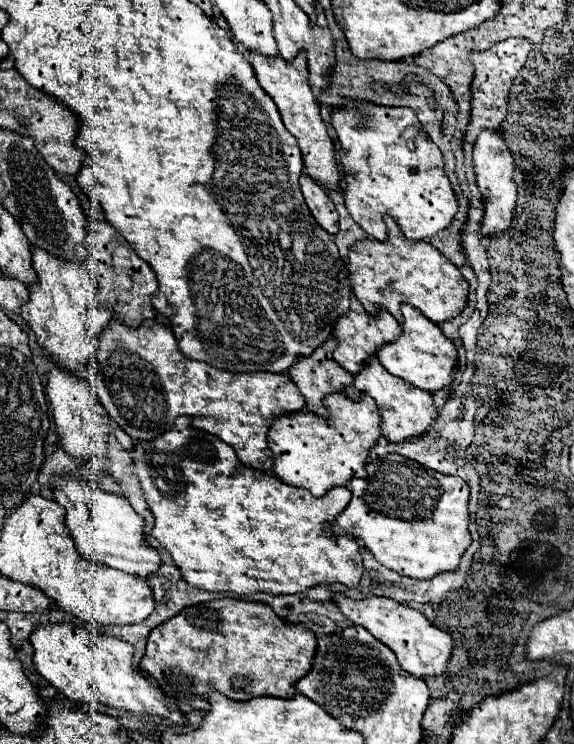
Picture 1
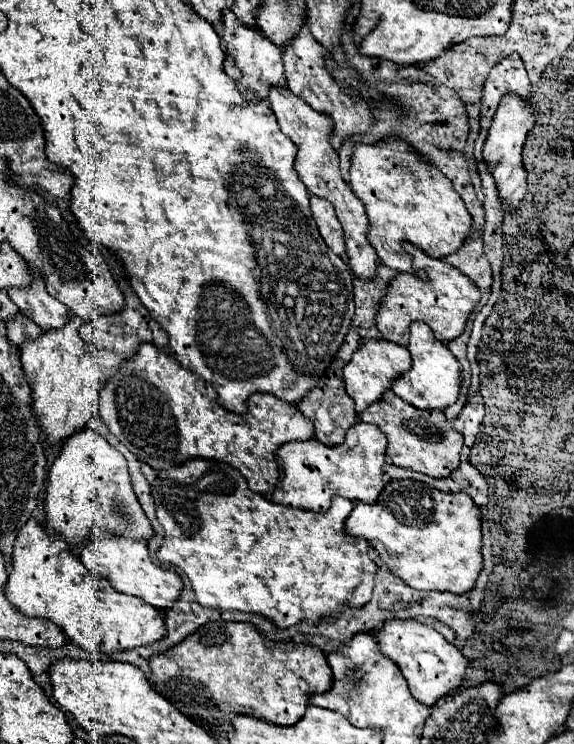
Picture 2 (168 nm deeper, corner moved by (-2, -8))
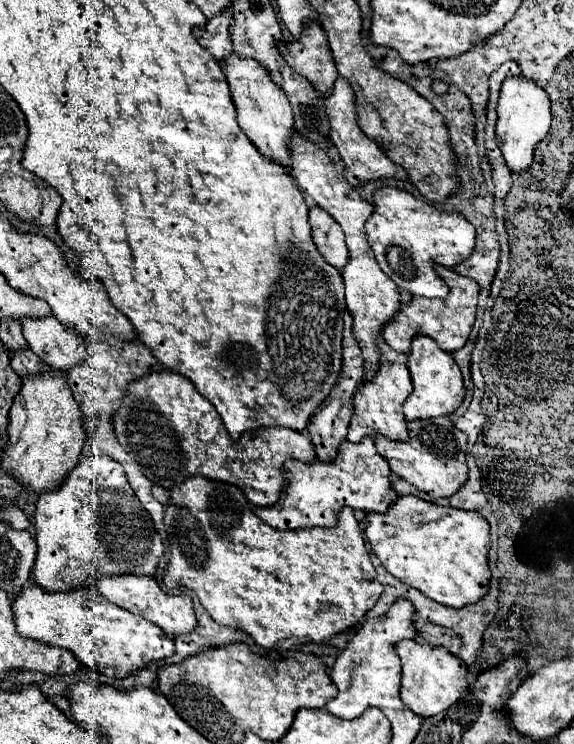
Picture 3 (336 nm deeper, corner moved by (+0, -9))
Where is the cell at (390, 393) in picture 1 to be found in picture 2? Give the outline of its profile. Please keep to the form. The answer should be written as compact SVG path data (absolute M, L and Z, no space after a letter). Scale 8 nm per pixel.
M390 388L382 394L378 402L372 402L362 414L362 422L376 424L388 438L386 456L392 464L402 468L412 468L430 476L446 476L460 462L462 434L448 426L448 420L442 410L416 410L412 404L398 398Z

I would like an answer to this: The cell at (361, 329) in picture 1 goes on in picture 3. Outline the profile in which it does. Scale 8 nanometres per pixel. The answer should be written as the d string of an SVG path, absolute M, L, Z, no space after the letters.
M382 363L380 371L372 381L366 381L354 395L354 417L348 431L348 441L360 443L362 437L370 435L384 435L390 441L408 441L406 419L402 413L402 403L412 393L412 381L408 375L406 365L400 363Z

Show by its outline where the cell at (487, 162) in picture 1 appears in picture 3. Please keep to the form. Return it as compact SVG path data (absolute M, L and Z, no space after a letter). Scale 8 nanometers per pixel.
M524 75L506 77L498 99L496 139L510 171L524 171L530 167L534 159L534 149L546 137L550 129L550 121L552 121L552 113L550 113L548 93L534 79L528 79Z

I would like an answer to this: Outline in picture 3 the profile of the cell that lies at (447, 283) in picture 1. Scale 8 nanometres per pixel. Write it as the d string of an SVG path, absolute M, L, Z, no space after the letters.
M436 267L436 273L446 281L450 287L450 293L446 299L412 299L410 305L402 305L400 313L396 313L396 319L384 327L382 335L384 341L398 353L408 353L410 343L416 335L432 337L444 351L454 353L462 349L472 333L472 325L476 321L476 303L478 303L478 283L474 279L462 277L454 271L448 271L444 267Z

